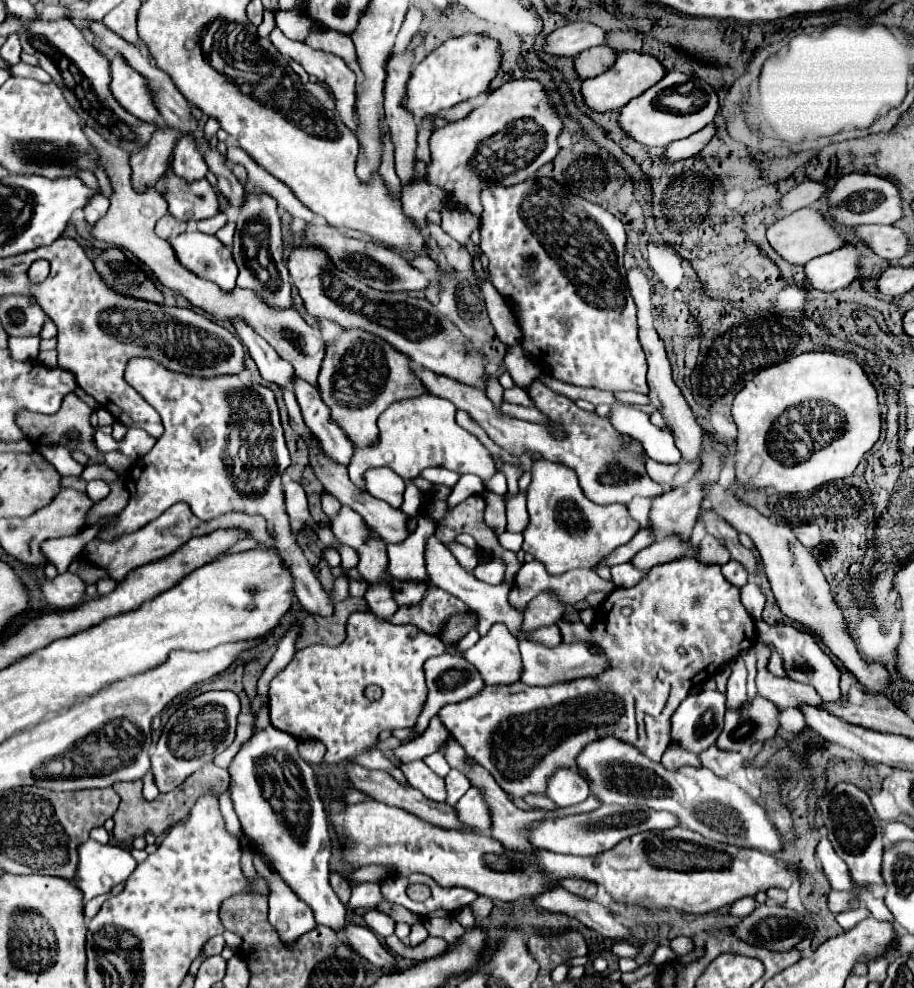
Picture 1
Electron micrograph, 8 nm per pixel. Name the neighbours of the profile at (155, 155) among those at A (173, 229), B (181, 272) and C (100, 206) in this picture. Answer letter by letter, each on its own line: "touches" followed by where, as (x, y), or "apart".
A: apart
B: touches (130, 180)
C: apart

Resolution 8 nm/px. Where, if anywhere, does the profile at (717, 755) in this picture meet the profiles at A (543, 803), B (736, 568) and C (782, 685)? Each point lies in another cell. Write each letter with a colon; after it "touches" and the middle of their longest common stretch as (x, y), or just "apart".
A: apart
B: apart
C: apart

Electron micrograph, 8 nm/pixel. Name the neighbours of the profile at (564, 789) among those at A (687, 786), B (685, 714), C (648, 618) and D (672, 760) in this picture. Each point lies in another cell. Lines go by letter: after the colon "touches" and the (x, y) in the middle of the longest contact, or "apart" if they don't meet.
A: touches (582, 775)
B: apart
C: touches (554, 770)
D: apart

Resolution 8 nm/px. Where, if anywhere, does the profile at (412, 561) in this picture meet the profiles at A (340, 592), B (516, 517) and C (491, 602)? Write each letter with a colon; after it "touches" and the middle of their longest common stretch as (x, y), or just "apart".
A: apart
B: apart
C: touches (424, 557)

